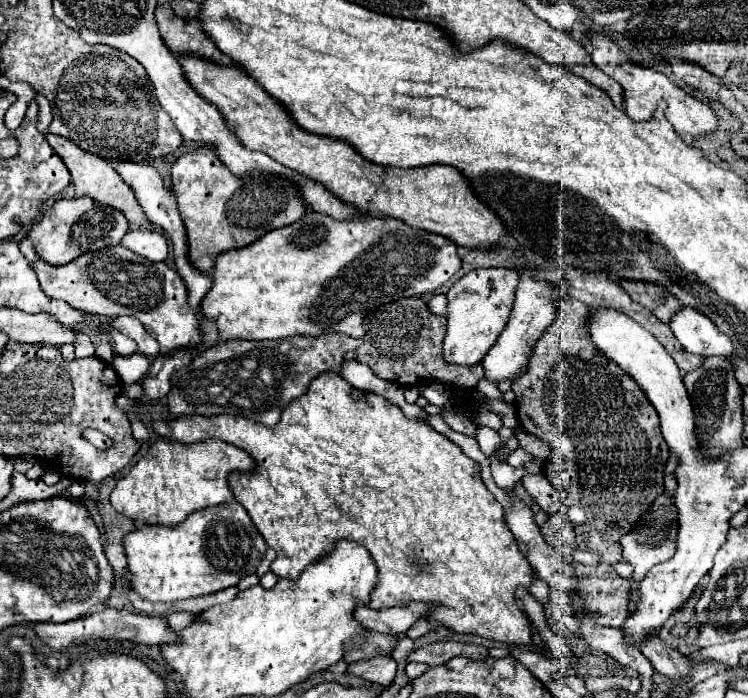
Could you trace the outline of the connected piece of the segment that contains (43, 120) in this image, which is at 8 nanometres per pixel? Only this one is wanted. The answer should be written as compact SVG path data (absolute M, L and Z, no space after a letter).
M37 94L35 100L39 106L37 128L40 132L46 134L53 118L52 106L50 106L50 102L41 94Z

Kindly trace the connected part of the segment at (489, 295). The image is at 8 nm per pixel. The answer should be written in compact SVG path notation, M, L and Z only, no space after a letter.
M476 268L462 276L446 292L448 326L444 338L444 358L448 362L472 366L484 358L508 322L516 284L518 272L512 268Z

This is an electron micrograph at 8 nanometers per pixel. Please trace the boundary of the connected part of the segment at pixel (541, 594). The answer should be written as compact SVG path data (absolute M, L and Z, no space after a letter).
M536 570L532 572L530 592L532 592L532 596L534 596L538 602L546 602L546 600L548 600L548 584L536 576Z

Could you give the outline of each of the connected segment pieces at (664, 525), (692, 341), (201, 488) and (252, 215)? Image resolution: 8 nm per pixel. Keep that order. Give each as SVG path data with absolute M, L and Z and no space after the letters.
M662 494L652 502L652 506L640 518L640 522L628 534L624 534L624 538L620 538L622 558L634 568L634 574L632 574L634 582L642 582L644 574L652 566L672 558L672 554L676 552L676 532L678 532L678 510L674 506L674 498L668 494Z
M682 306L670 320L670 330L676 340L692 354L700 356L726 356L732 352L732 340L716 330L716 324L704 314Z
M218 438L194 444L158 440L150 446L148 454L118 480L110 494L110 502L116 512L136 522L178 526L192 512L230 500L232 492L228 488L228 474L230 470L242 470L242 464L250 464L252 470L252 458L244 450Z
M200 148L174 162L172 190L188 232L190 260L204 274L212 274L216 258L222 252L250 246L266 232L300 220L308 210L288 178L278 178L276 174L246 174L244 178L236 178L228 174L228 168L212 150Z

